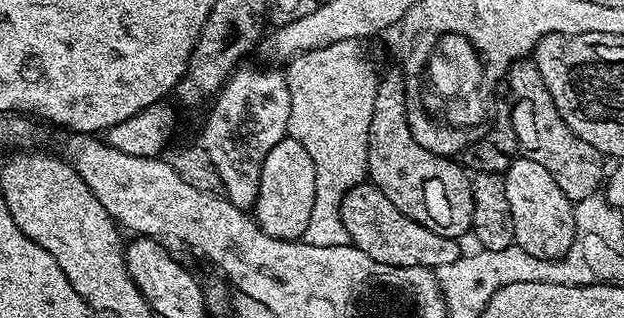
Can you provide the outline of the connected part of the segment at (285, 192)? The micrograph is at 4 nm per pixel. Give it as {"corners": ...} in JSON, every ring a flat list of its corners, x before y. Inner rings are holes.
{"corners":[[290,136,274,145,262,165,254,219,264,233,283,241,303,238,314,207,314,163,306,147]]}

